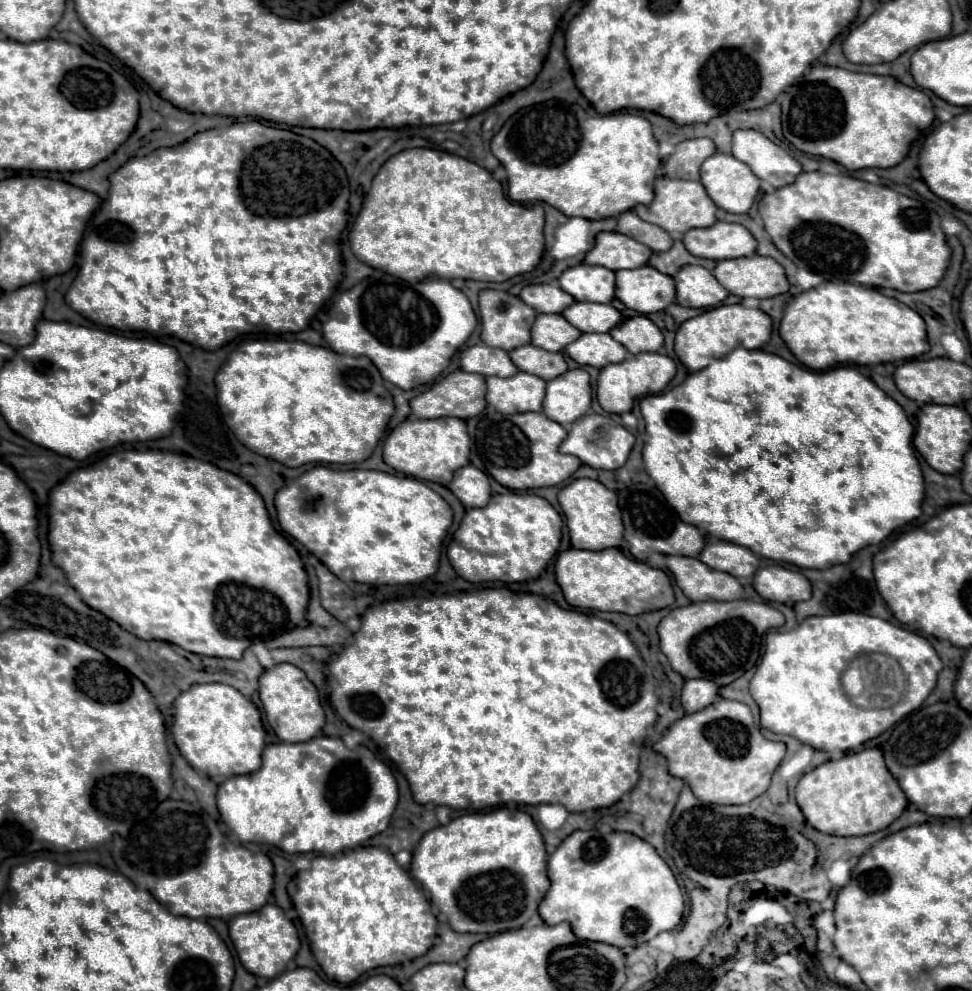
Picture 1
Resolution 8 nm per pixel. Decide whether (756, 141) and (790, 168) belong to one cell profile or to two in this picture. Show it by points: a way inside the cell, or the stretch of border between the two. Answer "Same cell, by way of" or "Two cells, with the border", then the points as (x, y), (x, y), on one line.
Same cell, by way of (768, 162)

